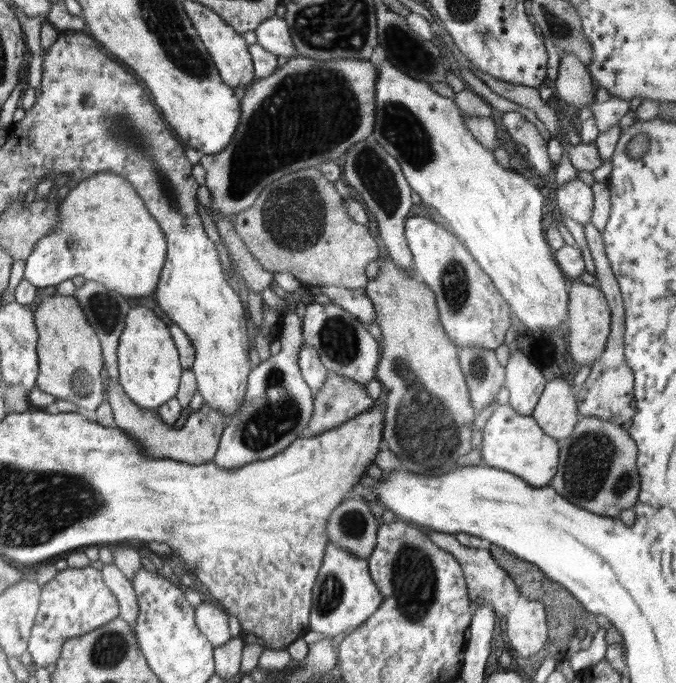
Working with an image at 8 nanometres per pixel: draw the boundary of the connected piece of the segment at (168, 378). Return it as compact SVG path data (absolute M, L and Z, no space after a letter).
M136 306L128 312L124 330L119 338L117 360L119 369L119 384L126 396L140 408L157 409L168 400L174 398L178 392L183 369L180 367L179 352L174 339L166 325L150 308Z

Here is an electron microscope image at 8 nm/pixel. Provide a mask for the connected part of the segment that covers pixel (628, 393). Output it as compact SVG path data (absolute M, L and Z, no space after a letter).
M591 222L583 225L583 227L596 266L596 285L603 292L611 313L611 327L604 353L600 355L598 361L594 361L594 364L591 365L592 370L586 382L578 387L580 391L575 396L576 404L582 417L596 416L622 425L636 414L635 407L631 405L632 399L634 399L635 377L624 354L625 309L619 284L605 252L602 234Z

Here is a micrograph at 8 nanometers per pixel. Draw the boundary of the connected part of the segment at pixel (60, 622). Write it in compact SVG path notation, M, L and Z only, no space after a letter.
M88 565L58 571L52 580L41 587L40 604L27 646L33 664L37 667L54 664L66 639L84 635L114 620L119 614L118 599L104 583L99 570Z

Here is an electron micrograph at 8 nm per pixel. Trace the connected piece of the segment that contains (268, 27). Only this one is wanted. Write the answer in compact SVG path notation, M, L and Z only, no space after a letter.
M276 15L261 21L255 28L258 44L277 56L297 56L296 47L282 17Z

